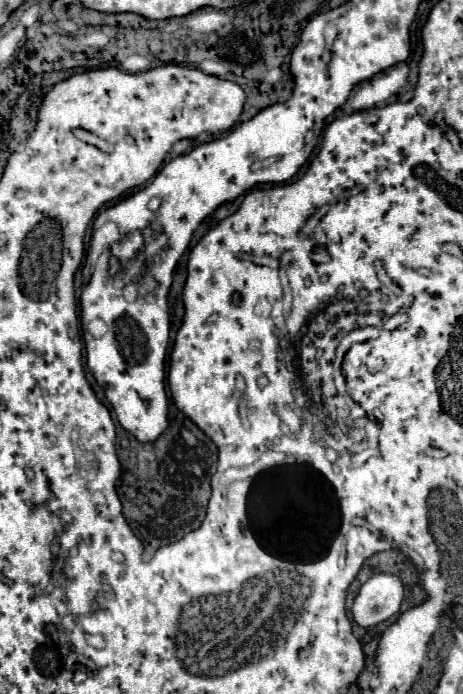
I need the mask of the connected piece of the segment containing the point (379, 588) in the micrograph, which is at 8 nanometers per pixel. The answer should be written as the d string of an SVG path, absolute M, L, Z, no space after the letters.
M376 573L364 581L352 601L352 617L360 627L378 625L400 611L404 587L396 575Z

